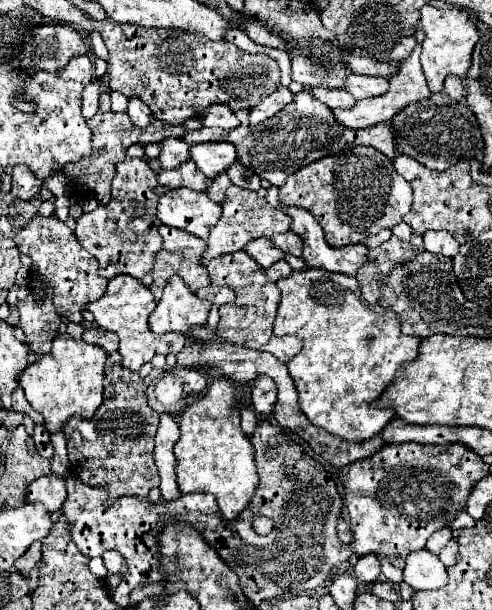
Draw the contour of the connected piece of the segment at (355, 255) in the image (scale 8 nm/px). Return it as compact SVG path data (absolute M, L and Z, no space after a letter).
M283 206L283 212L293 218L291 230L303 238L303 260L309 268L355 276L355 268L359 268L367 260L367 246L363 244L351 244L345 248L327 246L323 230L315 222L311 212L291 206Z

